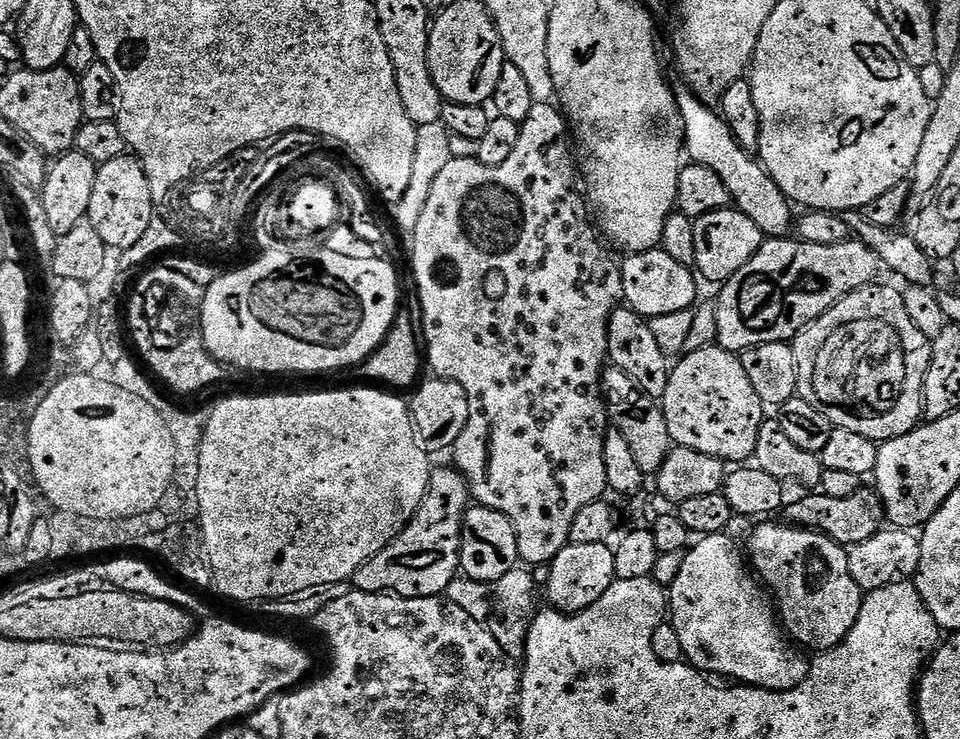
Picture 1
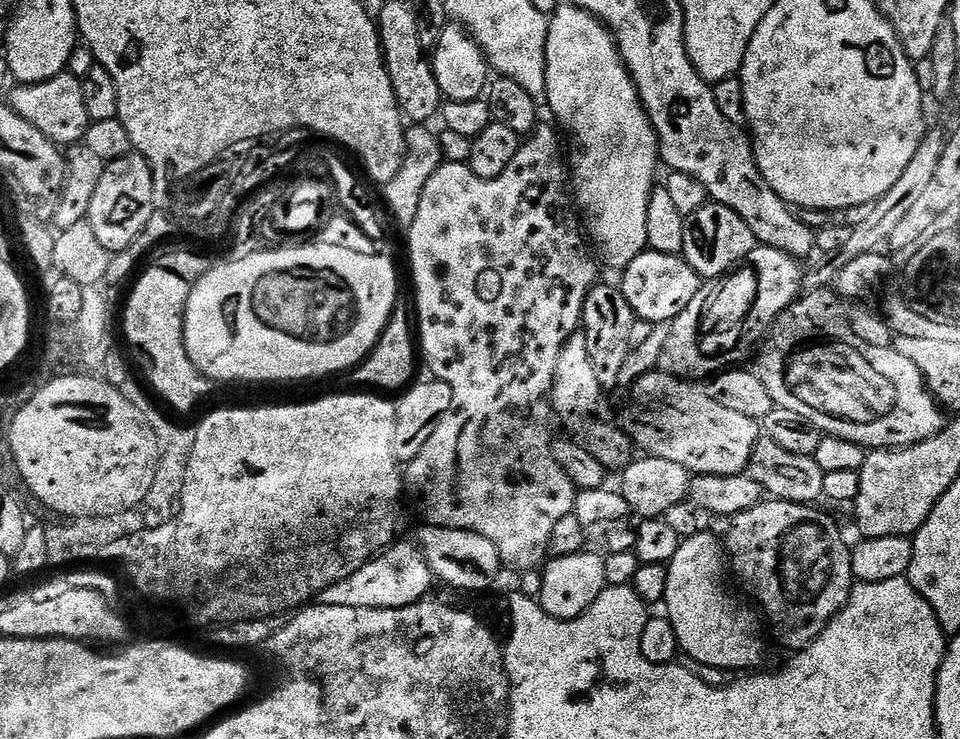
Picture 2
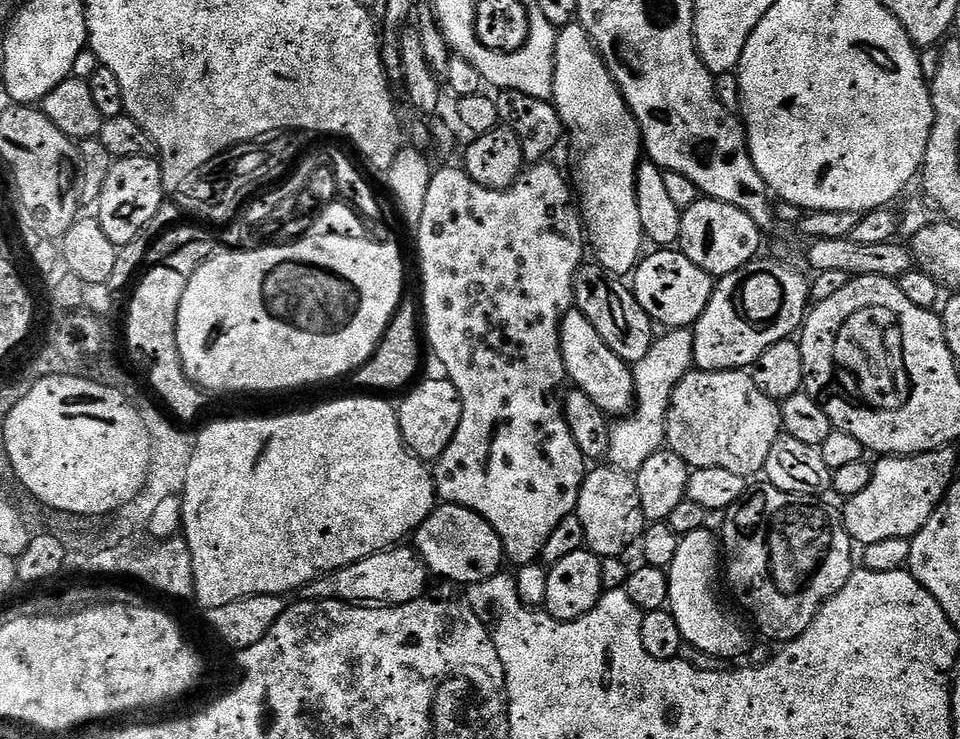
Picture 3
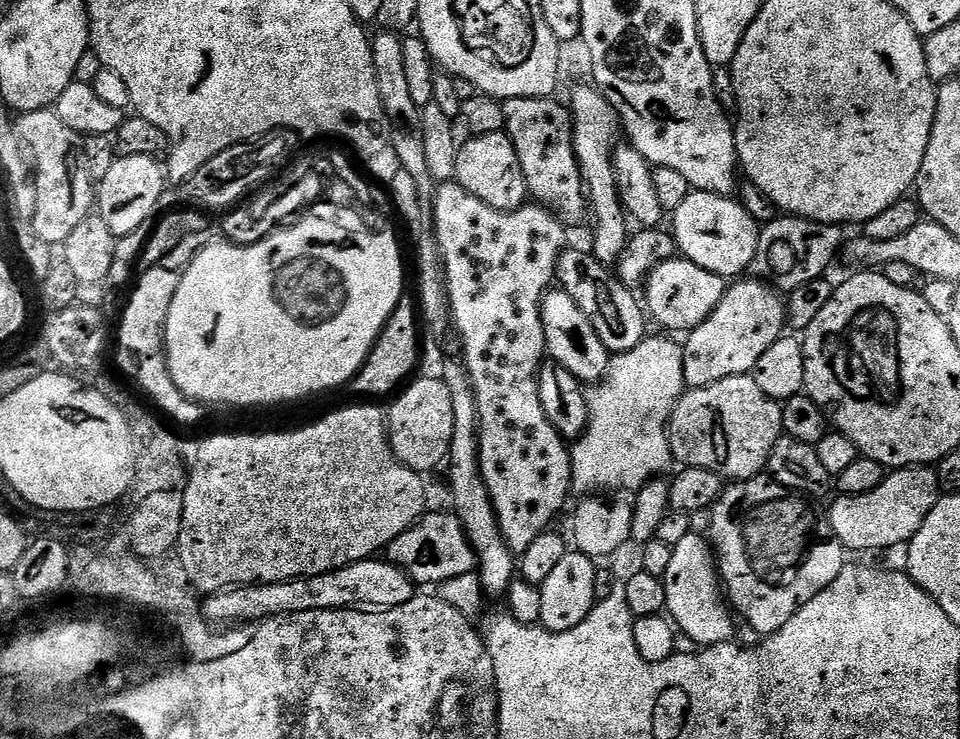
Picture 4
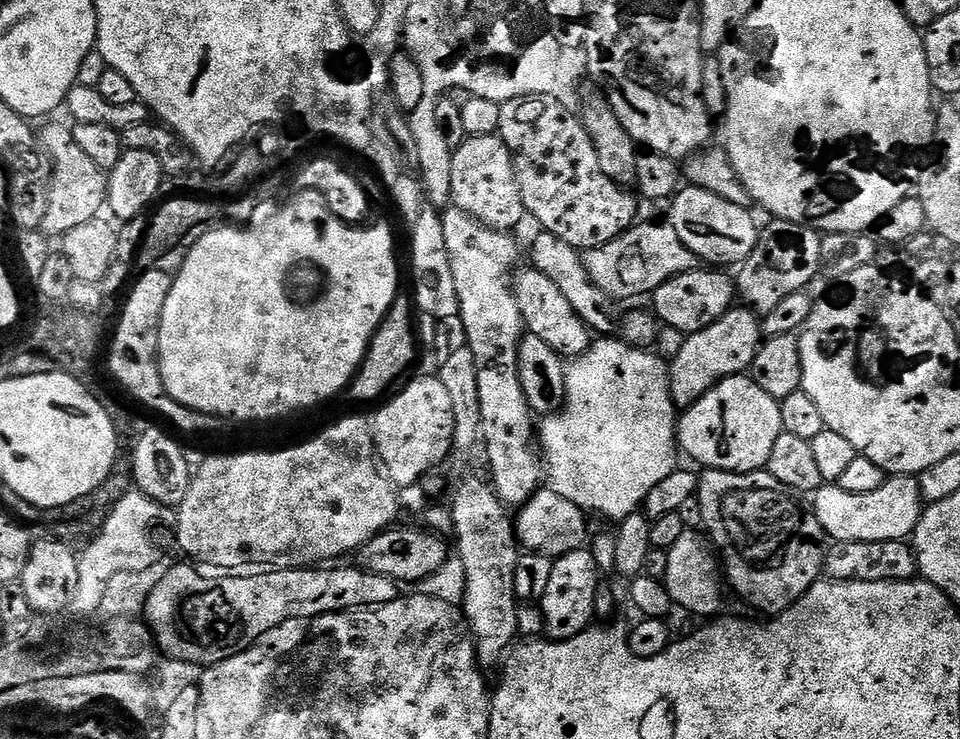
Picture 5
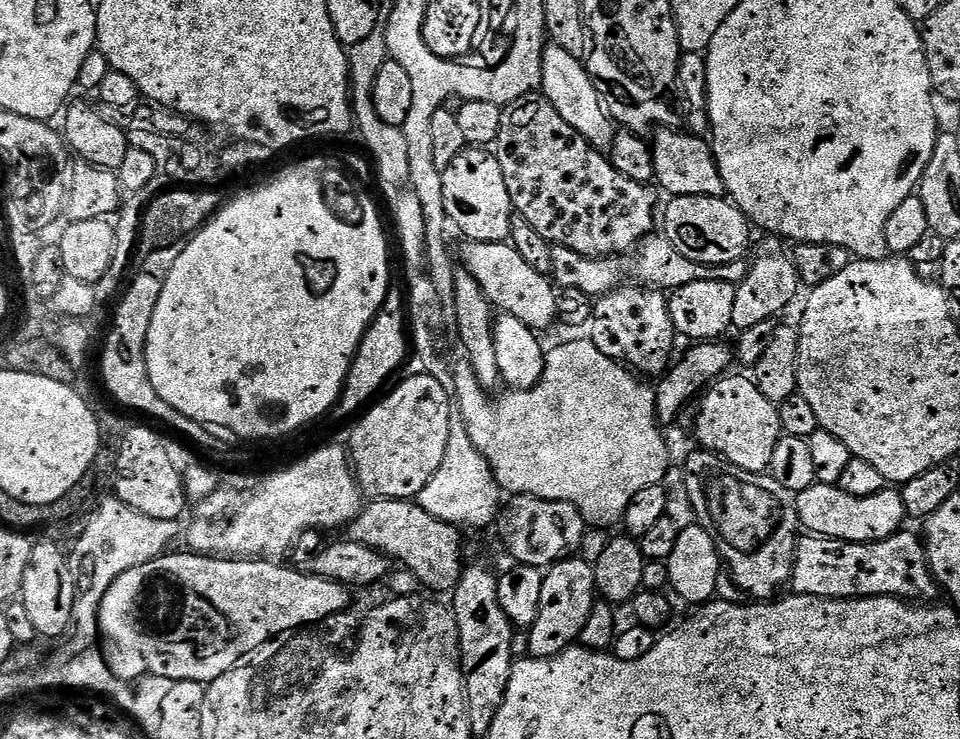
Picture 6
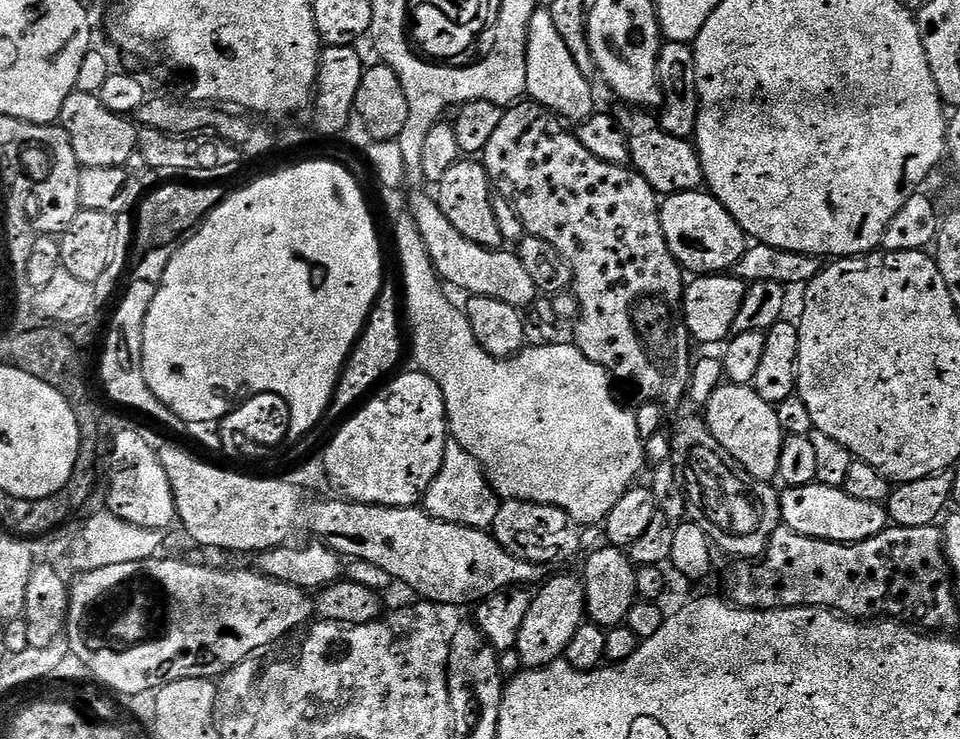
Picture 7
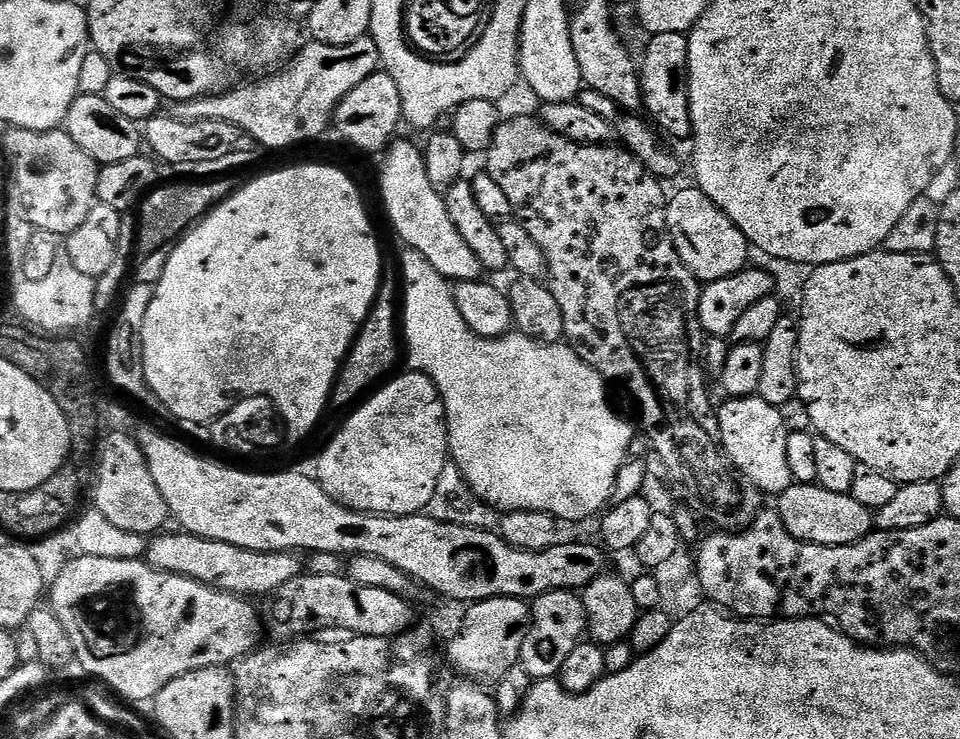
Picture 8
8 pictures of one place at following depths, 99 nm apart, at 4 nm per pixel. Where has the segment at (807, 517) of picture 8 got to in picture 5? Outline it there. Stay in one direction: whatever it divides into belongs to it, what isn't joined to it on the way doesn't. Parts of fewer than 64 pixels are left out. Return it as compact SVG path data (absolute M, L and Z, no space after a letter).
M888 476L878 490L870 494L846 494L839 483L828 482L811 497L810 507L822 526L825 537L841 544L850 542L907 541L915 532L922 501L920 482L914 476Z

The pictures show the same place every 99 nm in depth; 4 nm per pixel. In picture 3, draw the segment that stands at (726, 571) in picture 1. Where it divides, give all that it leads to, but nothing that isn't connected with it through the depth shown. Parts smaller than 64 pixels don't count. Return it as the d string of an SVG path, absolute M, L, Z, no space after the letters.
M707 527L694 530L694 534L686 534L680 538L678 554L674 554L674 562L667 568L669 596L667 607L672 613L674 622L678 622L678 630L682 630L682 638L690 649L697 648L708 656L717 656L720 660L732 660L744 652L744 632L732 621L732 616L724 612L720 600L716 597L716 571L722 568L722 548L718 536L708 532Z

